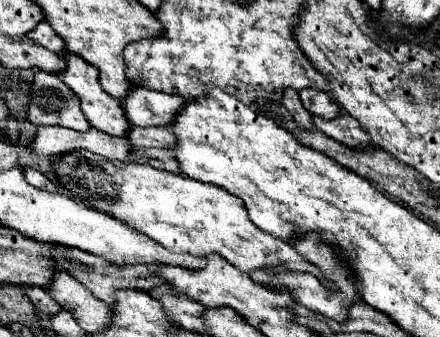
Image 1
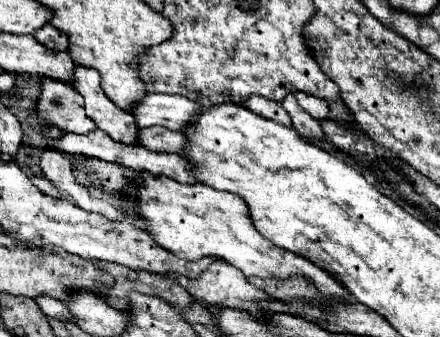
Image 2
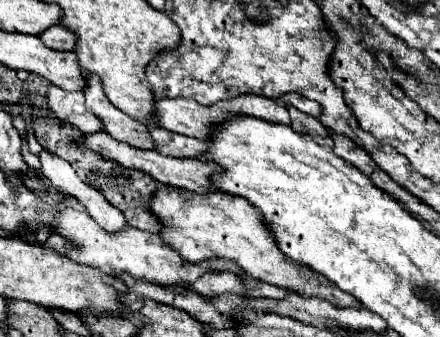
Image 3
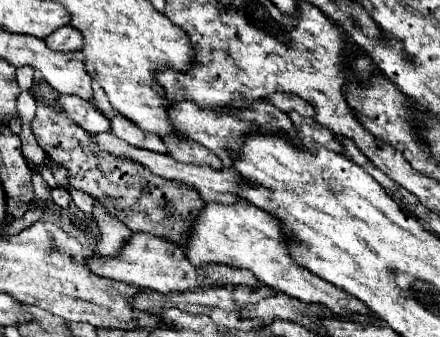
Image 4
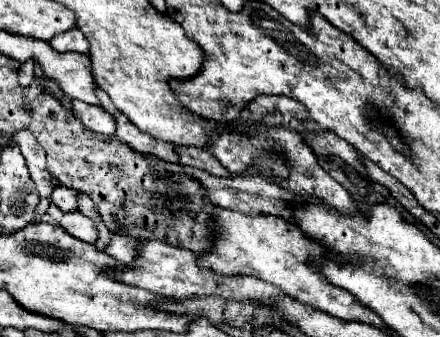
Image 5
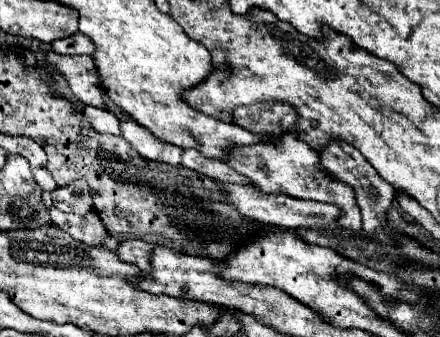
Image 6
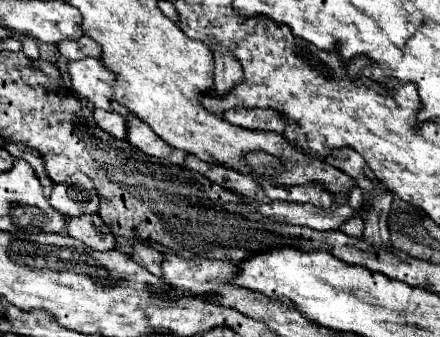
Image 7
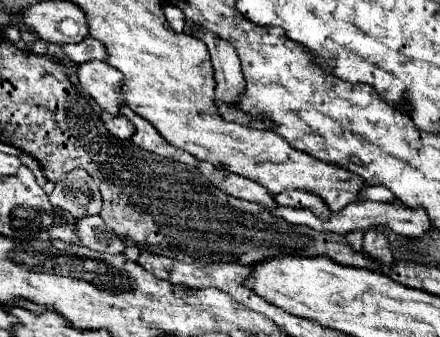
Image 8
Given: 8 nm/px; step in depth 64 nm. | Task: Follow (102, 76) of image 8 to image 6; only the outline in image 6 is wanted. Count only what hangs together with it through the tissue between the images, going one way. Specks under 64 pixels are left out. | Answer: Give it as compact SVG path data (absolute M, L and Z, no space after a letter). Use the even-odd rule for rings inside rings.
M46 52L46 64L50 64L66 78L72 94L80 102L104 108L104 100L100 96L102 84L98 80L98 72L90 56L60 56L56 52Z

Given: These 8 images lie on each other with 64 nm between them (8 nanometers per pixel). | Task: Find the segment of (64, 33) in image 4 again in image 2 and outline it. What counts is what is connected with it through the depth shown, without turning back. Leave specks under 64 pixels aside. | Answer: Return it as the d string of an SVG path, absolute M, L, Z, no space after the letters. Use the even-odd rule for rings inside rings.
M44 24L40 30L36 30L34 36L40 44L44 44L52 52L64 52L68 48L68 38L60 30L56 30L52 24Z

